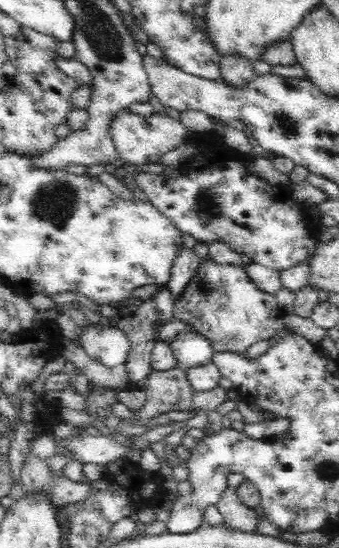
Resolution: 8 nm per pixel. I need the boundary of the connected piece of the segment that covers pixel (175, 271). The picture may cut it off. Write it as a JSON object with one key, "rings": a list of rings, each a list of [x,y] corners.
{"rings":[[[183,247],[174,260],[174,268],[171,269],[169,282],[165,285],[167,291],[171,293],[173,302],[178,301],[183,292],[187,290],[191,279],[198,273],[200,267],[200,259],[193,251],[189,251]]]}

